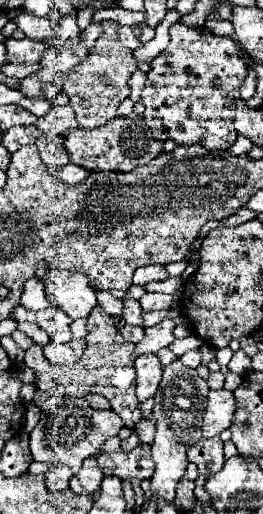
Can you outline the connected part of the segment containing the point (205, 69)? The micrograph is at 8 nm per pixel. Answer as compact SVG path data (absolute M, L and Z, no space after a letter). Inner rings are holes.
M173 24L169 28L169 46L151 60L151 70L147 72L147 82L141 94L145 104L145 122L153 132L155 140L175 140L177 144L203 144L209 150L227 150L237 134L233 128L235 104L239 100L239 86L247 76L247 64L237 56L235 42L229 36L217 36L207 28L193 30L183 24Z

